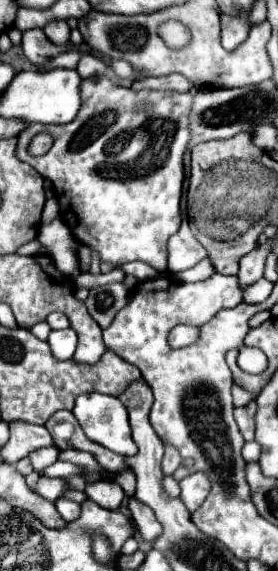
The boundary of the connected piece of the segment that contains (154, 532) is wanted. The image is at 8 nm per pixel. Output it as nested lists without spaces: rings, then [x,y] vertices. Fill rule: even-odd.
[[[129,498],[129,512],[131,512],[131,518],[133,518],[133,520],[137,522],[137,526],[139,526],[141,538],[143,538],[145,542],[153,542],[155,536],[159,536],[159,532],[161,532],[161,526],[159,526],[159,522],[155,520],[153,510],[151,510],[147,504],[139,502],[137,498]]]

